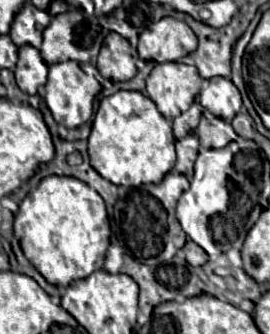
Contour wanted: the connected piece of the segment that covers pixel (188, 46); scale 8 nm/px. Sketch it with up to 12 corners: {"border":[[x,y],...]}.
{"border":[[176,18],[149,24],[140,58],[176,62],[196,50],[196,36]]}

